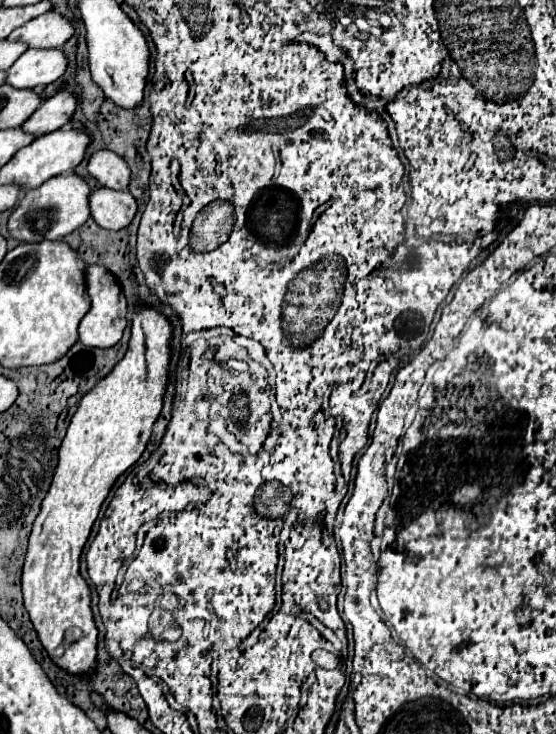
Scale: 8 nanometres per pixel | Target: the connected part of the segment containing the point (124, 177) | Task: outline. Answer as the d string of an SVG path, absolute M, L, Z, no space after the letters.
M100 149L94 151L88 159L88 173L102 185L108 189L118 189L124 191L128 187L130 181L130 171L128 165L124 163L124 159L108 149Z

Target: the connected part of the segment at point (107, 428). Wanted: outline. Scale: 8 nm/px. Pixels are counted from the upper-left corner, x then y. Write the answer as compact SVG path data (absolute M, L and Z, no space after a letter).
M150 307L136 311L124 359L82 397L72 417L58 453L50 489L32 525L22 575L24 607L52 661L74 675L94 671L98 637L90 609L90 589L78 571L80 555L114 481L146 449L152 423L162 409L168 381L170 337L172 325L164 315Z

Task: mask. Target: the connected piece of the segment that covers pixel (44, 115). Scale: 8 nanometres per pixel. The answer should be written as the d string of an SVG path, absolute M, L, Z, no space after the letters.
M56 93L54 97L46 99L32 115L22 123L22 131L30 135L46 135L52 133L68 123L76 109L74 93Z

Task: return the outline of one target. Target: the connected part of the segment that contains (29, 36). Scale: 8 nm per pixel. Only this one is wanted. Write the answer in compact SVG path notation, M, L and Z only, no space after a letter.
M48 11L14 29L6 39L26 43L30 49L58 49L72 37L72 33L72 25L62 15Z

